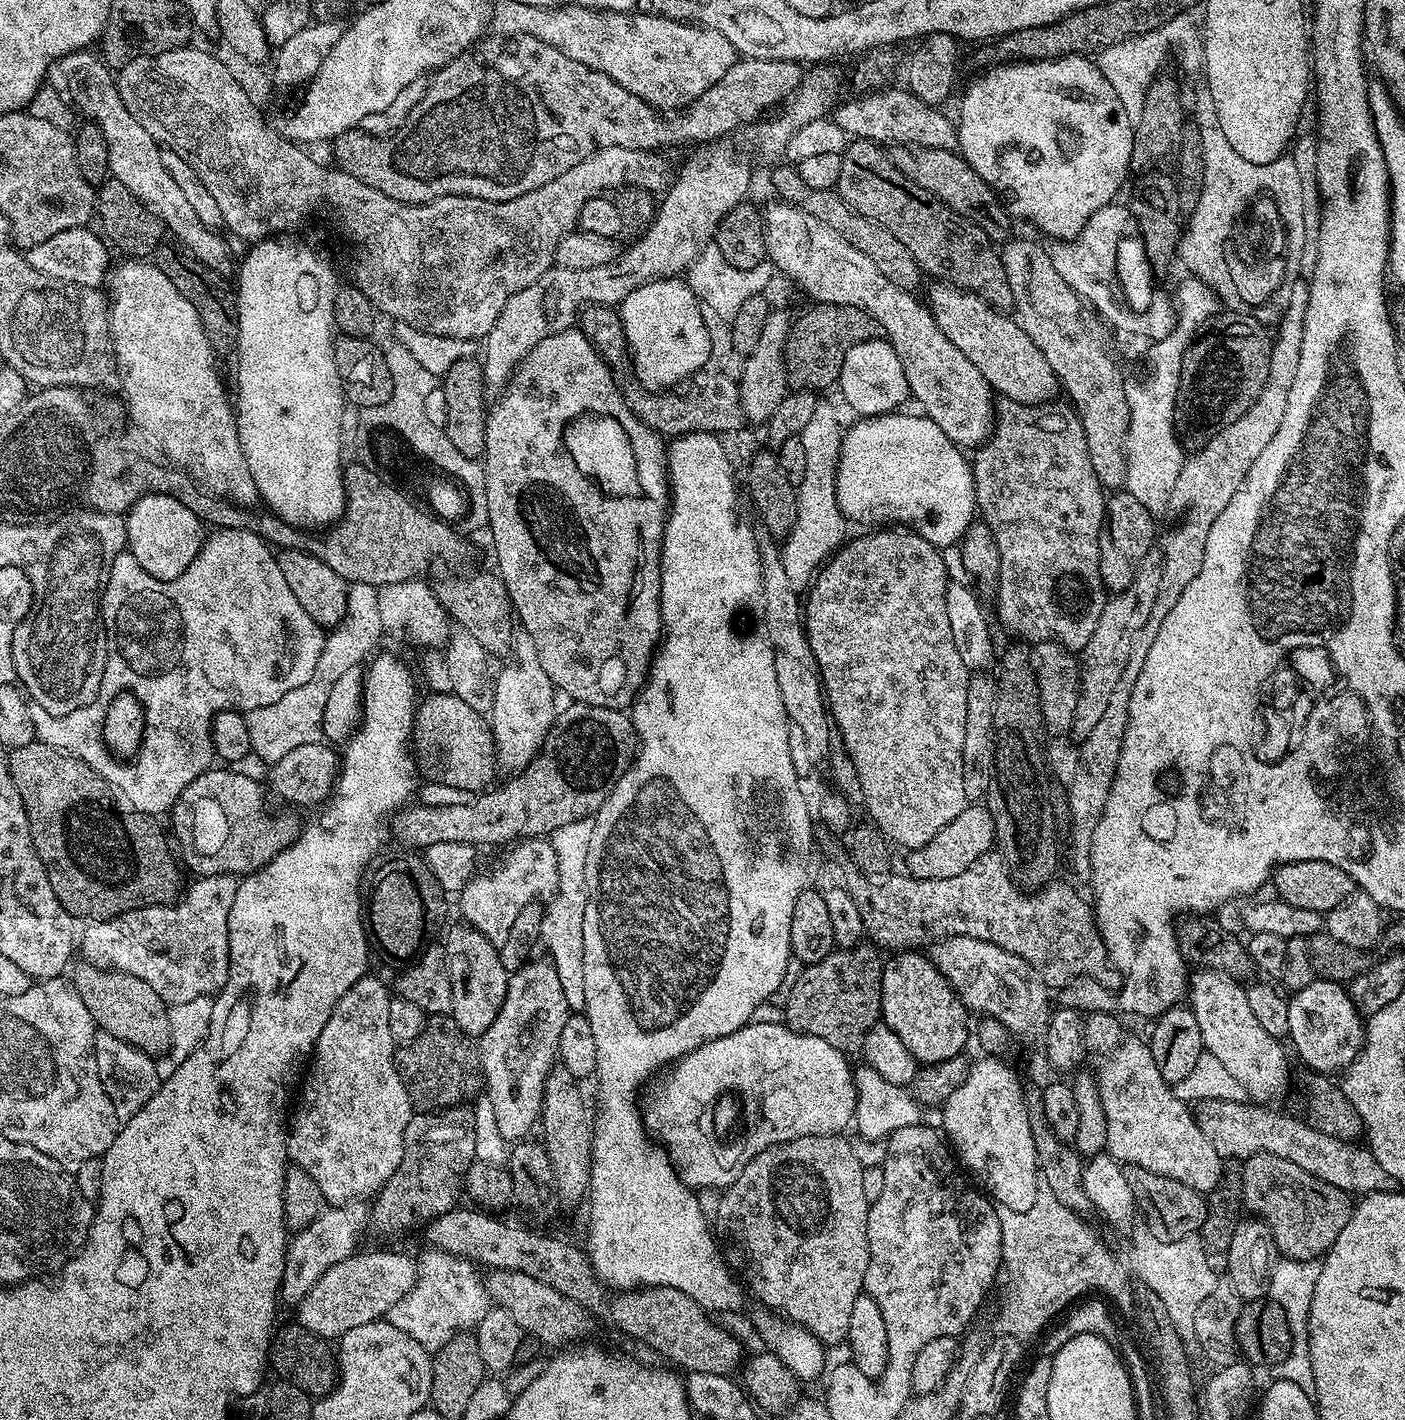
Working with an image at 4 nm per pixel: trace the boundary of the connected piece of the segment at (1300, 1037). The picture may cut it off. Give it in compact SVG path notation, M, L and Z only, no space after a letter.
M1318 978L1289 999L1288 1009L1288 1036L1296 1043L1297 1054L1312 1067L1313 1073L1343 1073L1352 1067L1364 1042L1366 1024L1362 1019L1361 1009L1348 995L1347 987L1343 983Z

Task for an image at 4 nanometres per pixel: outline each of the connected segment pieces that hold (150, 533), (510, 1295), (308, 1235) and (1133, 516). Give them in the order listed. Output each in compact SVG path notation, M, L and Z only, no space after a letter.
M149 495L142 497L126 513L128 525L127 551L150 574L159 580L178 578L190 566L206 539L205 525L175 495Z
M492 1270L487 1275L483 1277L483 1281L489 1301L497 1308L506 1309L514 1318L514 1322L518 1322L521 1333L528 1335L529 1332L534 1339L556 1348L552 1350L587 1341L584 1339L592 1332L593 1317L570 1298L558 1294L554 1286L546 1286L546 1282L538 1282L538 1278L530 1278L528 1274L517 1272Z
M363 1199L351 1200L345 1204L325 1207L310 1226L299 1229L288 1241L288 1251L284 1253L284 1273L280 1279L279 1299L291 1306L299 1302L322 1274L330 1270L330 1266L338 1266L346 1258L350 1258L361 1247L360 1235L370 1224L370 1208Z
M1127 490L1115 491L1107 497L1104 530L1100 533L1100 573L1109 593L1126 590L1126 586L1134 582L1137 573L1135 564L1151 550L1156 540L1156 522L1157 517Z

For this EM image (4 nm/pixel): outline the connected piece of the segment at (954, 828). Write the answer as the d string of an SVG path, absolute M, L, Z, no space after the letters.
M972 802L967 808L954 818L954 822L942 826L930 842L921 848L913 848L907 853L908 868L907 875L913 876L915 880L937 880L938 878L954 878L962 874L962 870L970 870L982 854L993 851L996 843L996 831L994 830L994 818L990 810L983 803Z

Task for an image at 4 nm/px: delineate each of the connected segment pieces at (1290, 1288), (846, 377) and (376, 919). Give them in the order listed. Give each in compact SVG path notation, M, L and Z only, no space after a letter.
M1277 1259L1272 1271L1272 1281L1268 1287L1268 1296L1286 1310L1286 1318L1290 1322L1290 1334L1292 1335L1292 1351L1282 1362L1271 1365L1271 1375L1278 1380L1289 1380L1309 1394L1315 1393L1316 1382L1314 1370L1310 1362L1310 1350L1308 1349L1308 1315L1310 1314L1310 1302L1314 1298L1314 1286L1318 1282L1321 1261L1314 1260L1290 1260Z
M887 339L859 340L853 348L846 350L846 358L842 362L838 389L844 400L860 418L870 416L887 416L909 403L910 393L906 380L906 370L896 356Z
M398 872L396 876L386 876L383 882L378 885L378 890L370 894L370 898L362 901L362 915L370 925L370 940L373 945L380 947L384 956L408 956L415 958L428 947L422 938L430 938L422 928L422 898L414 892L416 878L410 872Z

